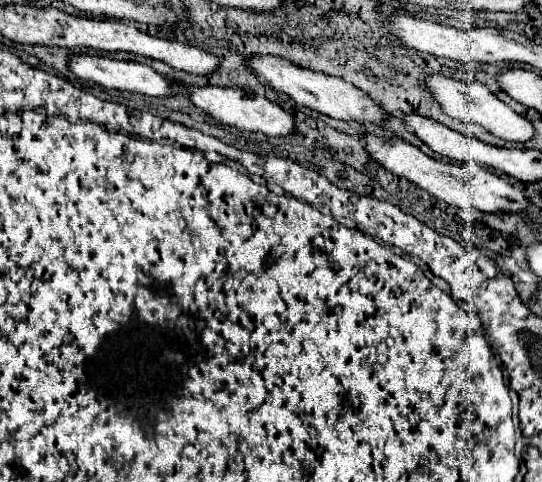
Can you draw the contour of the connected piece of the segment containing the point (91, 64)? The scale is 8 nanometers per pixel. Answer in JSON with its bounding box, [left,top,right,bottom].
[67,54,171,96]

